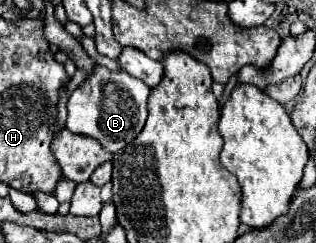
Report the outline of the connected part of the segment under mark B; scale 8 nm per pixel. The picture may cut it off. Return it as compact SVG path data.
M97 65L93 73L87 75L85 83L69 95L67 129L71 133L93 137L103 145L103 149L107 149L107 153L115 153L131 143L143 129L149 93L151 89L127 71L109 71L107 67Z

